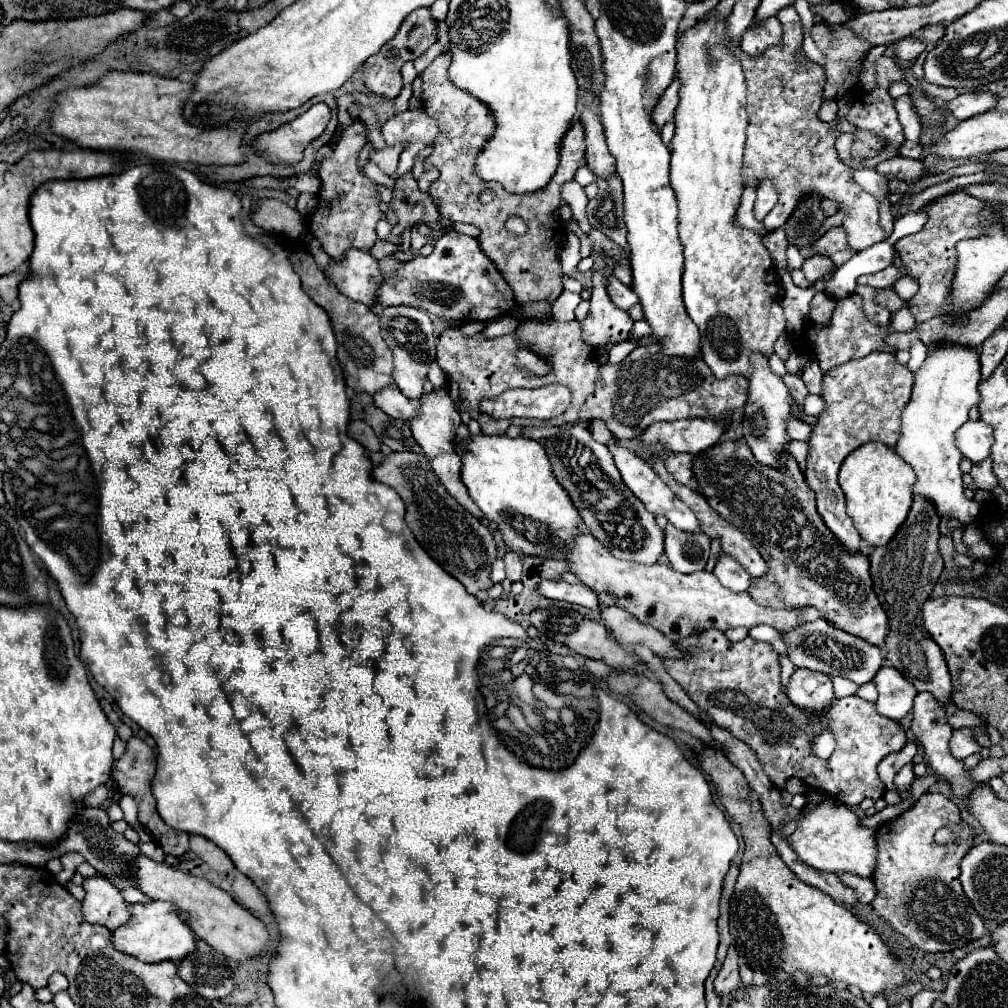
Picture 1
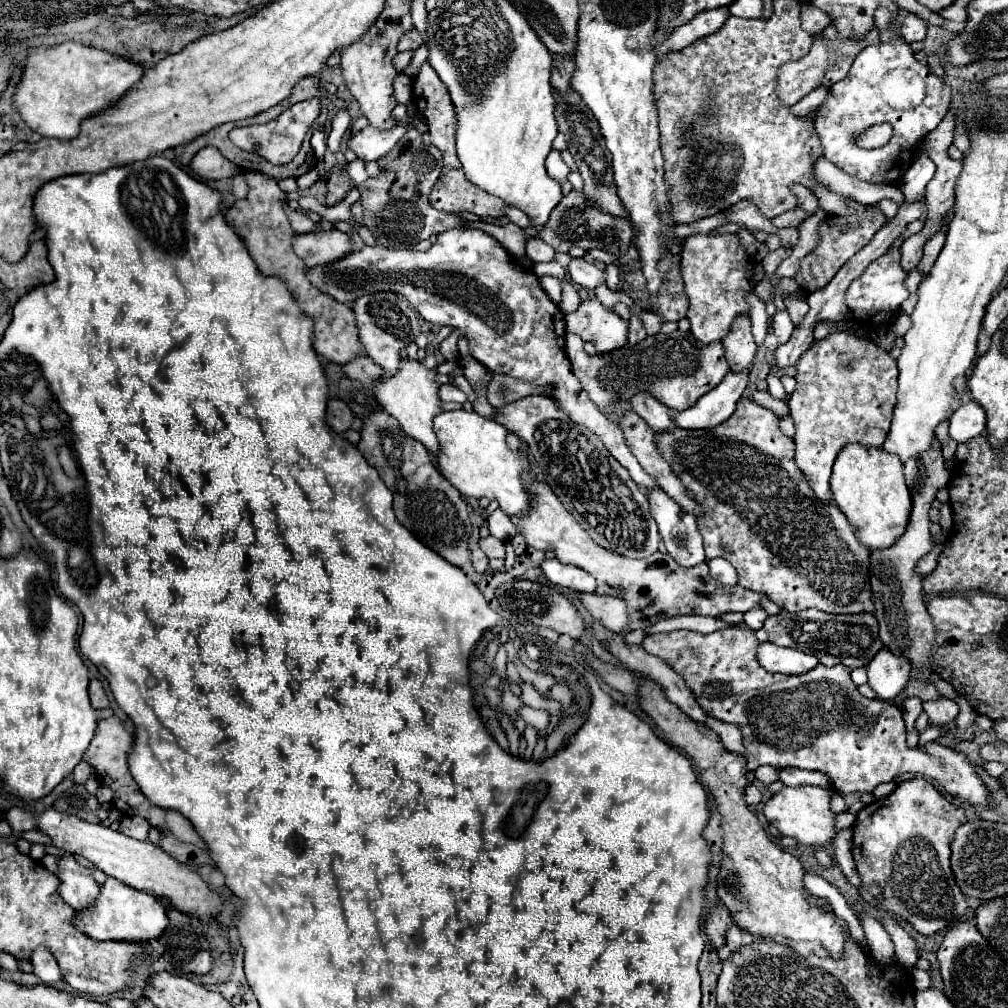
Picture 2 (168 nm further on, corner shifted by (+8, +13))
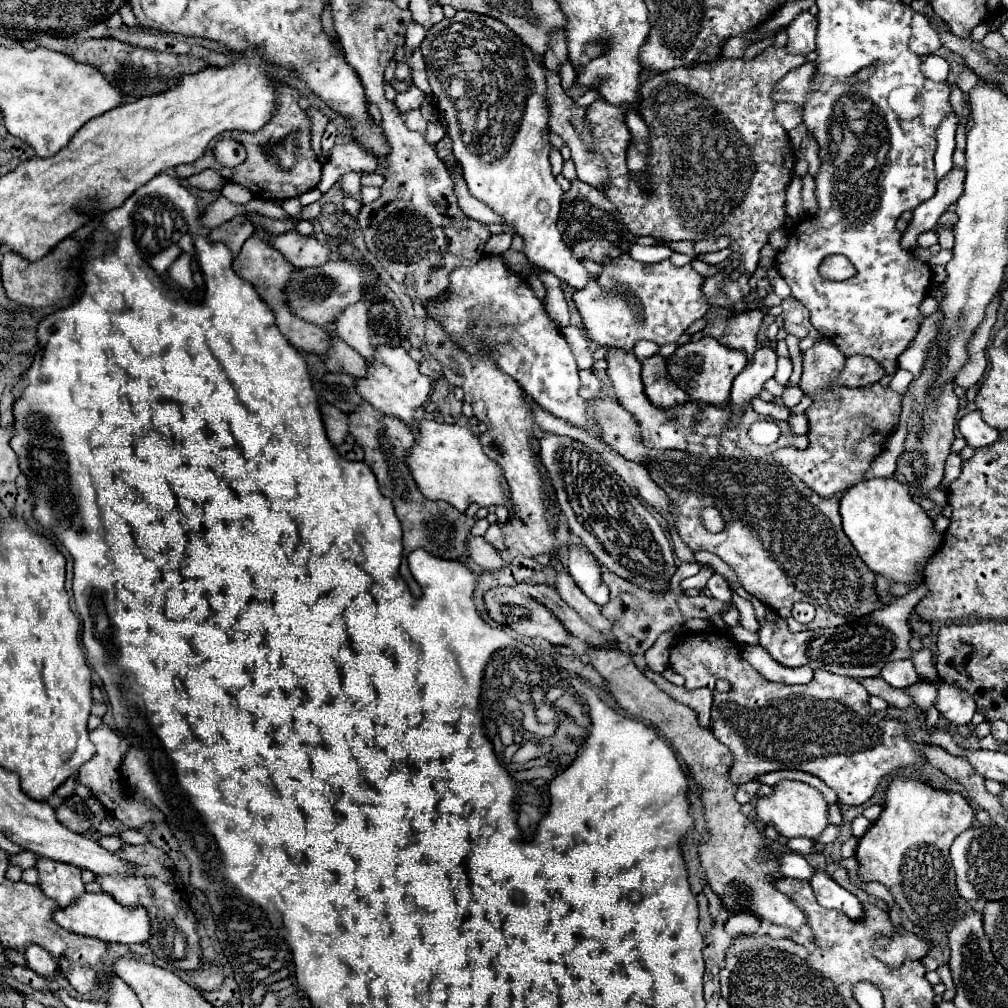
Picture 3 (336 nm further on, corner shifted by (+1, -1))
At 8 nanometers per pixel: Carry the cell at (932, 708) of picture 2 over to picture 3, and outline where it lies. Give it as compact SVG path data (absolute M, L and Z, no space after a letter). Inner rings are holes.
M938 682L936 690L938 690L936 708L948 722L968 724L972 720L976 712L976 702L968 692L964 692L956 684L946 684L946 682Z

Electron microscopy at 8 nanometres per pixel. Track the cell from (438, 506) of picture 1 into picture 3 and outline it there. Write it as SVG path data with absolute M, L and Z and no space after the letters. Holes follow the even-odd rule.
M368 402L356 406L356 410L348 414L348 426L356 444L364 450L364 462L372 468L380 484L380 492L394 504L396 516L404 530L404 552L424 548L426 552L446 560L462 560L468 554L466 544L470 538L470 528L476 520L460 514L448 502L432 502L420 494L406 466L406 450L414 442L414 432L398 416L376 412L376 408L372 408Z

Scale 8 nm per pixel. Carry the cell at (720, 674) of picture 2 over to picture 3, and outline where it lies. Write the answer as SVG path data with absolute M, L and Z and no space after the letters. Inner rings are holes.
M706 630L706 632L700 632L700 634L688 634L684 638L680 638L674 646L672 646L672 652L670 652L670 668L678 674L682 674L686 678L686 688L714 688L716 680L718 678L726 678L730 684L732 684L732 692L728 694L720 694L720 692L714 692L714 704L712 704L712 718L710 718L710 728L712 732L716 734L716 738L728 746L728 750L732 752L732 766L730 766L730 780L734 784L744 784L744 782L750 782L750 780L756 780L758 776L766 774L766 772L772 772L772 770L804 770L804 772L810 772L814 776L818 776L820 780L826 782L828 788L832 788L836 794L838 794L838 800L842 804L850 804L850 806L860 806L860 804L866 804L872 794L876 792L880 780L898 770L898 768L904 768L904 766L910 766L910 764L918 764L918 762L924 762L924 758L912 748L906 732L904 732L904 722L900 720L884 720L884 718L878 718L874 714L874 710L870 708L868 704L868 692L866 688L856 682L854 678L848 678L848 676L838 676L838 674L832 674L832 672L826 672L826 670L816 670L814 672L814 678L812 682L804 684L804 686L788 686L788 684L776 684L776 682L770 682L766 680L764 676L760 676L744 658L740 658L740 650L738 650L738 644L732 642L734 638L722 630Z

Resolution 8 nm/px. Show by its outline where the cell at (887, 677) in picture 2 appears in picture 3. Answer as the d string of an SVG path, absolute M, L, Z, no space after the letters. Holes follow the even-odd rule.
M896 660L896 662L888 662L882 668L882 678L892 686L892 688L906 688L914 682L920 680L920 676L914 670L912 660Z

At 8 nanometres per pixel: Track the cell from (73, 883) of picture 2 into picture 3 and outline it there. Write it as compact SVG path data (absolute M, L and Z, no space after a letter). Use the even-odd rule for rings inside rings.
M38 858L34 868L38 870L38 886L42 892L48 898L56 900L62 908L86 892L84 882L80 880L80 868L72 864Z

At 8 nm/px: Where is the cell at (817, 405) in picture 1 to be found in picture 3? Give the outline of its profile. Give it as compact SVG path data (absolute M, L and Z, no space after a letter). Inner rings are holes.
M788 386L782 392L782 402L784 402L786 408L794 408L800 400L802 400L802 390L798 386Z

